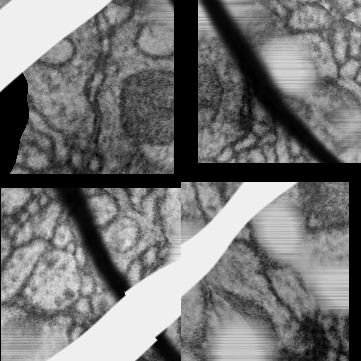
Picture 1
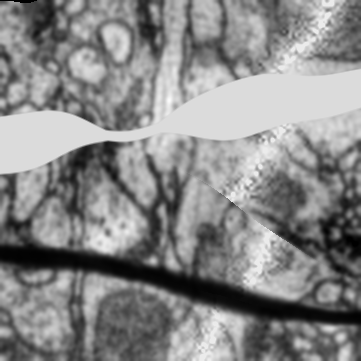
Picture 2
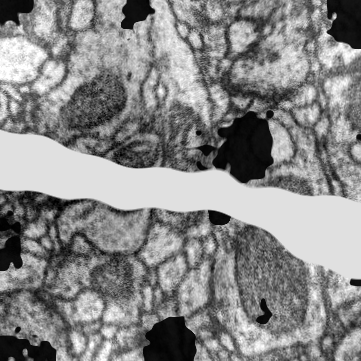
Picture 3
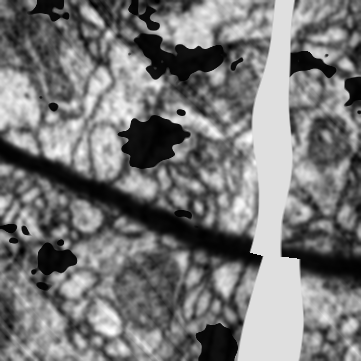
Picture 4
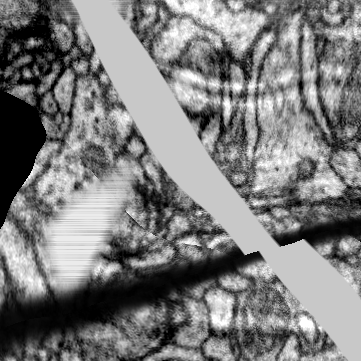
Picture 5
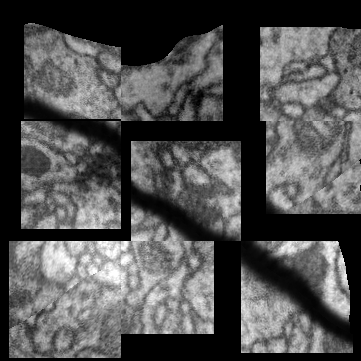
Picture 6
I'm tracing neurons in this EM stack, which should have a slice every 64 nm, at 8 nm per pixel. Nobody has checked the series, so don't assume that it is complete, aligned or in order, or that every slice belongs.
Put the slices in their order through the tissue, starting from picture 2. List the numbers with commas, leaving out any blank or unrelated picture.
2, 3, 1, 5, 4, 6

